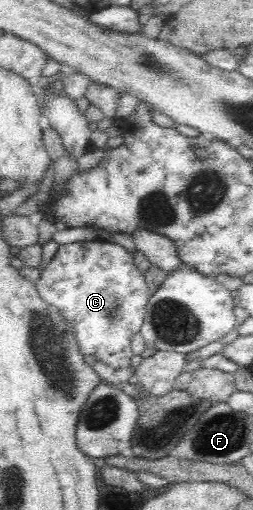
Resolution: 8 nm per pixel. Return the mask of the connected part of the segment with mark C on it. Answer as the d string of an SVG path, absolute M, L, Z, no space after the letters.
M95 240L61 244L50 262L40 272L35 289L39 297L47 305L57 309L63 321L73 329L73 337L79 345L81 355L95 356L96 362L102 362L115 371L130 366L134 356L131 341L142 327L150 288L146 285L142 272L133 264L129 250L121 245Z

